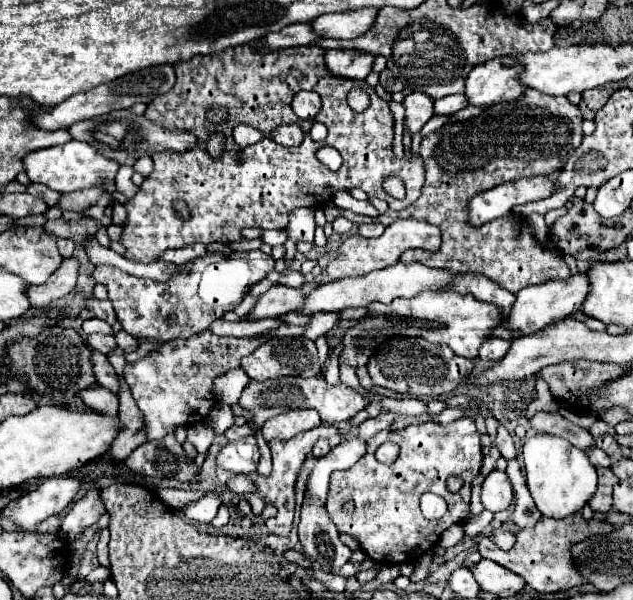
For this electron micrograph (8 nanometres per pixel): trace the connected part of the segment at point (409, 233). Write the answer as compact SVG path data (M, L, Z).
M402 219L396 221L392 225L386 227L386 231L376 237L376 239L364 239L360 235L350 235L342 241L340 245L340 253L338 257L328 263L326 271L330 271L330 277L358 277L358 275L366 275L370 271L376 269L384 269L390 267L394 263L398 263L402 251L410 249L410 247L420 247L420 249L428 249L428 251L436 251L440 247L440 231L434 225L428 225L424 221L414 221L414 219Z

